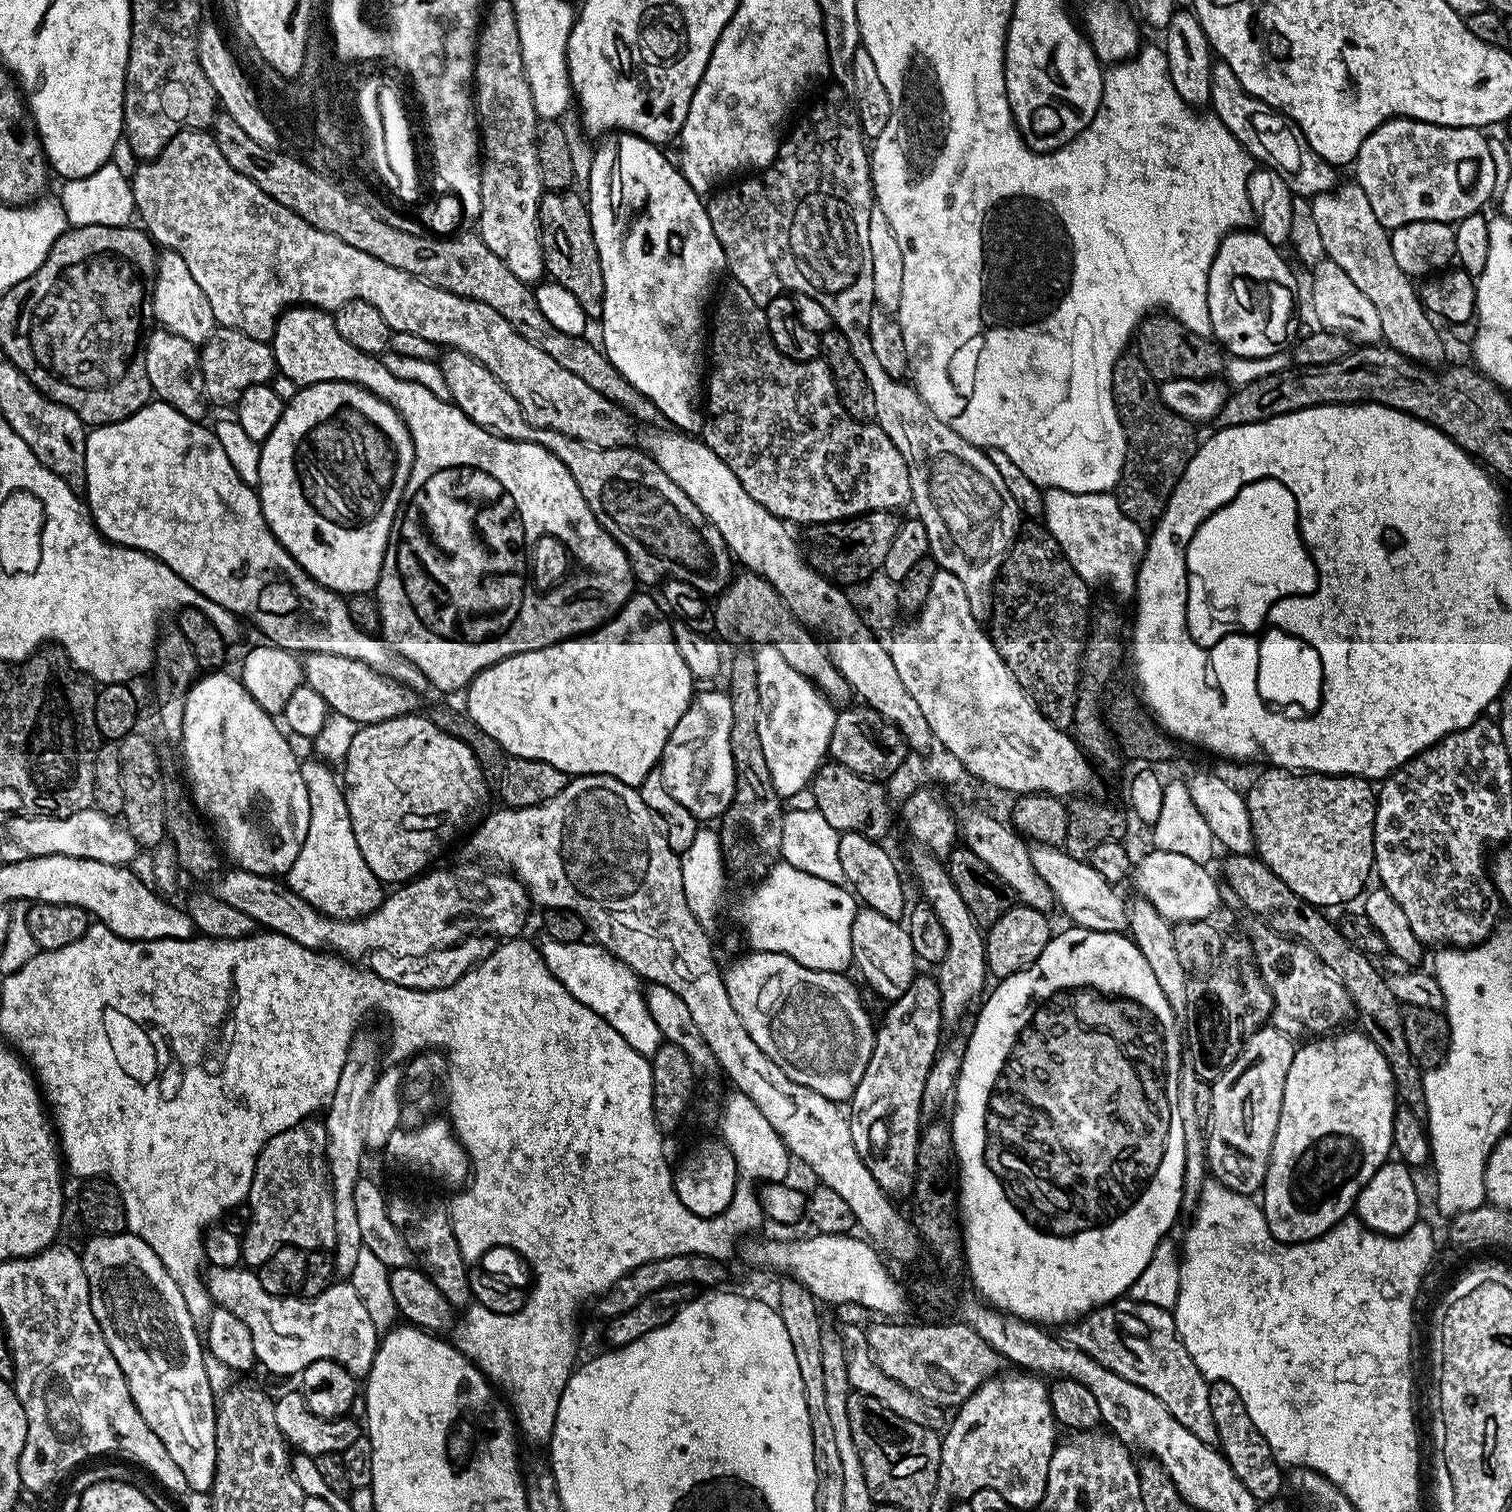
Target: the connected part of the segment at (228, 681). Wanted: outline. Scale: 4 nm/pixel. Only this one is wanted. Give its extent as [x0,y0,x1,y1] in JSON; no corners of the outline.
[182,670,310,877]

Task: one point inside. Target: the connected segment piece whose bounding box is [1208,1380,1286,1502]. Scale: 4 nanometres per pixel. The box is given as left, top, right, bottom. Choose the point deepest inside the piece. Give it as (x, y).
(1249, 1455)

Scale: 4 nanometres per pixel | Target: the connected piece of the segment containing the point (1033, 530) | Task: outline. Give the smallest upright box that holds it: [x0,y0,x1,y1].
[990,522,1090,730]

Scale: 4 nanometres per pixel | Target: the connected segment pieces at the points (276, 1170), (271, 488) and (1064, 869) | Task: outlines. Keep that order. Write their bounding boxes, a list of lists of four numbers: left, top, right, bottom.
[[240,1118,335,1269],[258,380,414,594],[1031,844,1126,932]]

